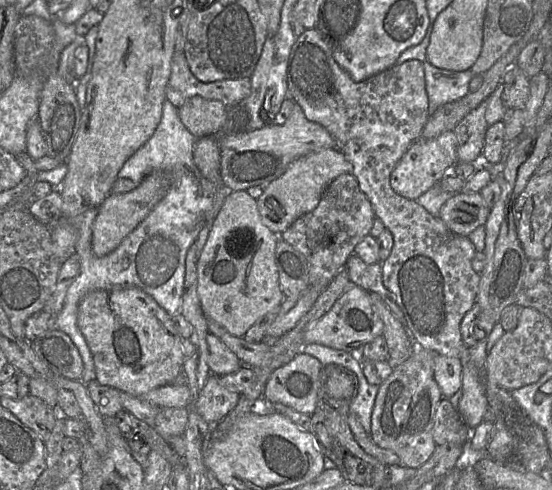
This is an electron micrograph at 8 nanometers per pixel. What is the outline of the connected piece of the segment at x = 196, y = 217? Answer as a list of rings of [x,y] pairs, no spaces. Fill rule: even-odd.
[[[166,99],[163,104],[161,120],[151,138],[124,163],[118,172],[118,178],[130,179],[136,184],[136,187],[146,175],[153,171],[167,172],[171,176],[171,184],[164,198],[114,251],[104,257],[97,257],[91,248],[92,225],[97,208],[89,209],[83,214],[80,235],[75,246],[75,254],[79,256],[80,273],[67,290],[62,310],[56,317],[56,328],[67,334],[77,347],[83,361],[83,374],[80,381],[86,386],[95,380],[96,373],[92,353],[77,325],[77,314],[79,303],[88,292],[99,289],[110,290],[117,287],[136,287],[152,296],[170,316],[180,314],[183,303],[186,255],[212,216],[216,194],[215,186],[200,174],[195,165],[193,152],[197,140],[198,138],[191,134],[181,122],[178,108]]]

